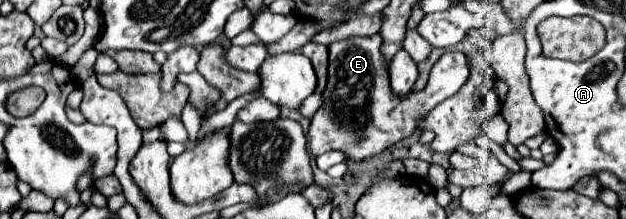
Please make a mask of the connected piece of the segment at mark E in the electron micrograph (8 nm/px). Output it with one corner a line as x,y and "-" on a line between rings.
380,35
354,37
328,45
330,65
324,105
316,111
308,131
308,149
314,157
330,149
340,149
342,153
346,153
346,159
358,161
380,153
396,141
412,135
418,129
418,121
434,105
458,93
458,89
470,77
470,65
464,53
444,53
430,71
428,85
422,91
412,91
408,97
396,97
390,89
390,79
388,71
384,69
380,47

